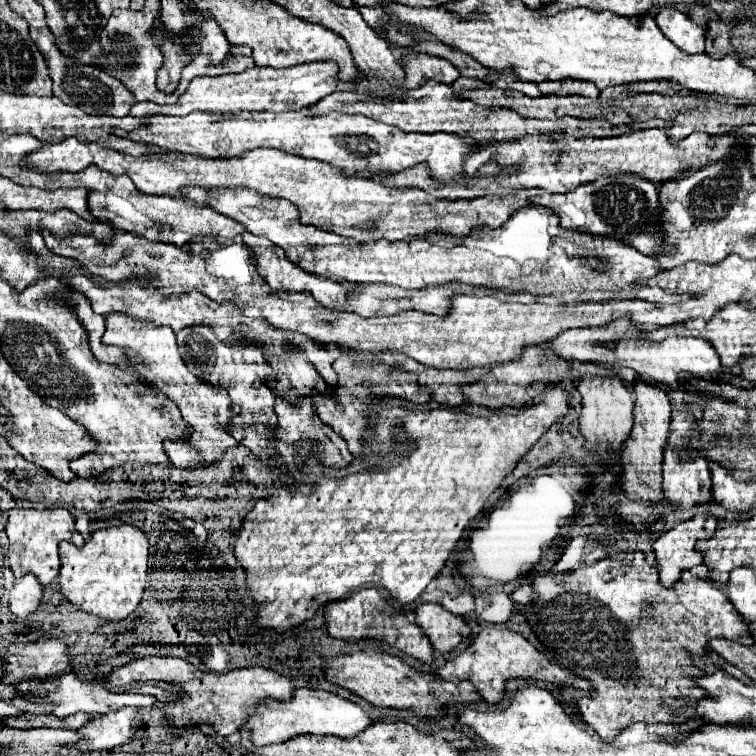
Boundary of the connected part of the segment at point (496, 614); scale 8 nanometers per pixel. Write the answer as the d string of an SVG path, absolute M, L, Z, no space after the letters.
M479 592L475 596L475 614L487 622L507 622L513 600L505 592Z

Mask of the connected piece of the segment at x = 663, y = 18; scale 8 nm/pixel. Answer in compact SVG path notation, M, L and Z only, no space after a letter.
M663 8L657 16L655 16L657 26L661 28L661 32L675 42L675 46L679 46L685 52L703 52L705 46L705 28L695 24L689 16L687 10L683 8Z

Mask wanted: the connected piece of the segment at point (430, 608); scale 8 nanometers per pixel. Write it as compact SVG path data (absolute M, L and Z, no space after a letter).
M421 604L415 608L415 622L423 628L425 636L439 652L453 650L461 640L471 634L471 628L461 616L451 614L441 604Z

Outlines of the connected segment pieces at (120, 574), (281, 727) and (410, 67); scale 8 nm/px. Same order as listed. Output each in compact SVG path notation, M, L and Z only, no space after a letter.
M133 524L109 526L91 534L83 546L59 542L61 572L57 584L63 596L77 608L101 620L123 620L139 604L149 570L149 542L143 530Z
M299 688L291 702L267 702L259 712L251 714L247 728L253 732L253 742L257 746L267 746L275 742L285 742L297 734L331 734L341 738L353 738L375 722L365 714L365 710L339 694L321 692L311 688Z
M411 54L407 62L401 62L407 74L405 88L419 88L427 82L453 84L461 74L443 58L429 58L423 54Z

